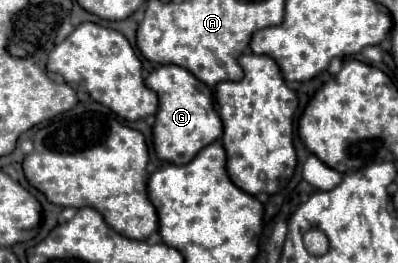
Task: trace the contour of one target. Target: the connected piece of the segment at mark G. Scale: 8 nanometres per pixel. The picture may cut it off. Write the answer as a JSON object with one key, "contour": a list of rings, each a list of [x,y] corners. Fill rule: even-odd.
{"contour":[[[168,64],[150,72],[146,86],[158,96],[158,112],[152,128],[154,152],[160,160],[168,160],[176,166],[188,164],[198,150],[212,144],[222,136],[222,120],[212,106],[212,92],[206,84],[196,80],[186,68]]]}

